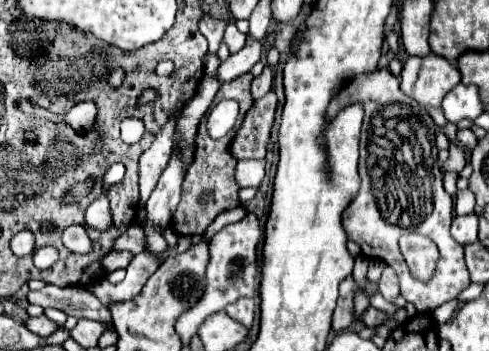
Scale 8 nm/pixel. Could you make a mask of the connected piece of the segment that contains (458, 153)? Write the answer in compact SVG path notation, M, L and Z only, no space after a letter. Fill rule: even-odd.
M450 143L450 157L448 157L448 161L444 163L444 171L456 171L456 173L460 173L462 169L464 169L464 165L466 165L466 155L464 155L464 147L460 147L460 145L456 145L456 143Z

